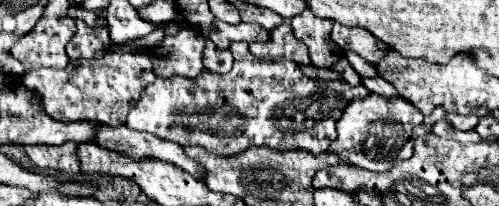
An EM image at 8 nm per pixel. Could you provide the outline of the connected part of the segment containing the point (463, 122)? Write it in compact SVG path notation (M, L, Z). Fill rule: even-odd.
M446 114L446 118L450 120L452 128L456 130L474 130L478 124L476 116L460 116L460 114Z

